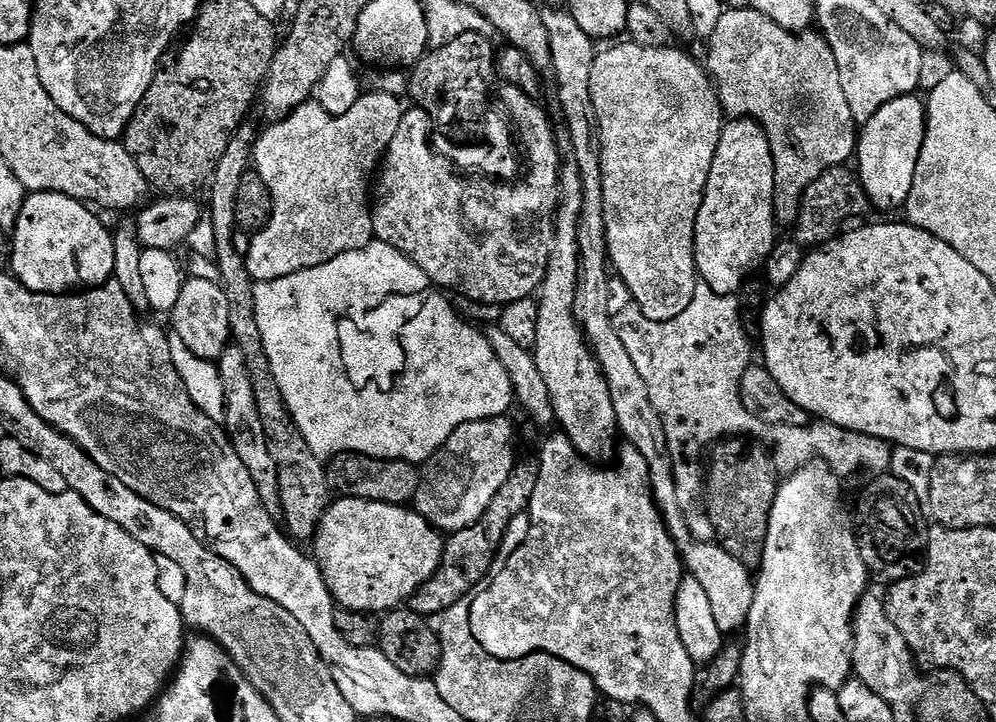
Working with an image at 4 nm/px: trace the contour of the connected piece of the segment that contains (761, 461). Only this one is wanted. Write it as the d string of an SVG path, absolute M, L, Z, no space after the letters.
M732 438L715 445L706 464L703 502L704 509L708 511L708 520L713 524L715 543L726 549L738 562L756 566L759 565L764 553L764 539L768 533L768 519L776 497L778 473L775 464L772 463L771 455L763 447L751 448L748 444L751 443Z

